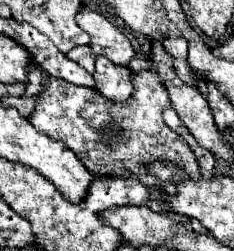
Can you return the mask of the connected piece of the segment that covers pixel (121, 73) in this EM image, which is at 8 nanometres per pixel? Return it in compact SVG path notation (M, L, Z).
M102 55L96 57L96 71L94 79L98 85L98 91L108 101L126 101L134 93L132 85L132 73L128 65L116 65L110 59L104 59Z

